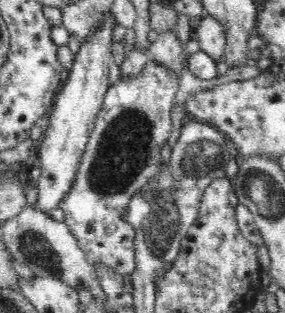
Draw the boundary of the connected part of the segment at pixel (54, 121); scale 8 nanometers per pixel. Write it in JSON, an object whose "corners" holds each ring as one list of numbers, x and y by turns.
{"corners":[[109,16,102,26,100,33,94,33,88,37,88,41,82,43,78,55,73,57,68,79,62,84,62,91,55,95,50,111,45,114,41,124,45,124,43,135,38,146,40,156,41,175,36,182,38,188,37,208,43,212,58,207,58,201,70,187,74,169,78,168,98,112,102,107,102,101,109,83,109,66,111,63,110,45,114,29,114,18]]}

